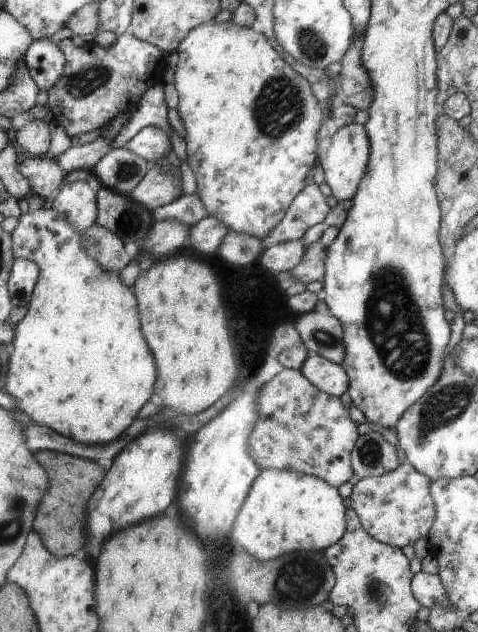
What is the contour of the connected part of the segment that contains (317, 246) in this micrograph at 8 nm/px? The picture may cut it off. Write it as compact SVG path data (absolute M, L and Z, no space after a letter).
M319 241L310 244L302 261L290 271L292 280L308 285L313 281L322 281L325 274L327 248Z

